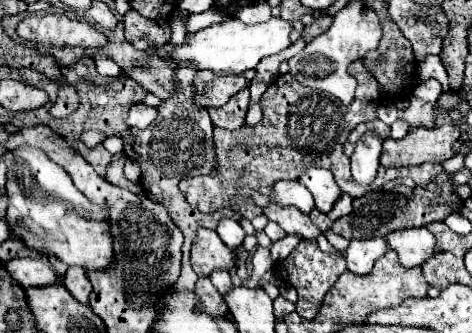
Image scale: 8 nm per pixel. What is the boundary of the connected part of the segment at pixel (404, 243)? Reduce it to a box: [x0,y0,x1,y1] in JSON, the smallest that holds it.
[386,229,436,267]

